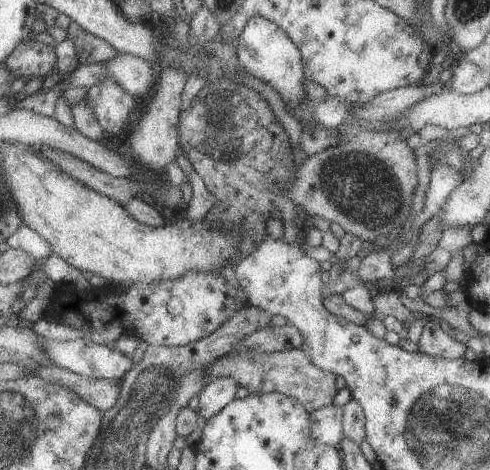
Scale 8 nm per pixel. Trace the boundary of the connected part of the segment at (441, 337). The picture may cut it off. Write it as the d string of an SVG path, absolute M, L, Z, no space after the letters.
M433 318L425 322L416 346L421 353L448 360L469 355L465 345L446 335Z

